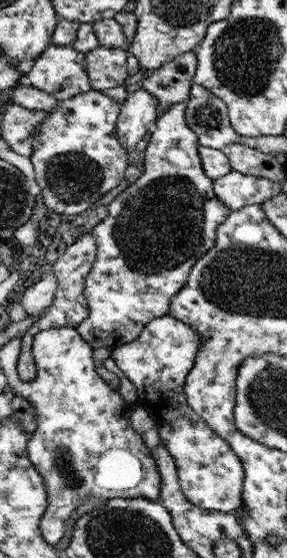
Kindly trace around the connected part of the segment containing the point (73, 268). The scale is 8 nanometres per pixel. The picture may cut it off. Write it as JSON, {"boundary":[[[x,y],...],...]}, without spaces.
{"boundary":[[[87,233],[81,237],[77,244],[73,244],[66,254],[57,262],[57,266],[53,269],[60,280],[60,287],[55,297],[54,303],[45,312],[43,319],[39,320],[29,333],[22,339],[23,352],[20,358],[19,370],[22,377],[31,382],[38,375],[38,365],[36,364],[36,356],[34,356],[34,344],[36,336],[41,332],[62,327],[73,327],[79,329],[83,323],[90,318],[90,300],[86,295],[86,284],[88,276],[91,274],[99,257],[99,246],[94,233]]]}

